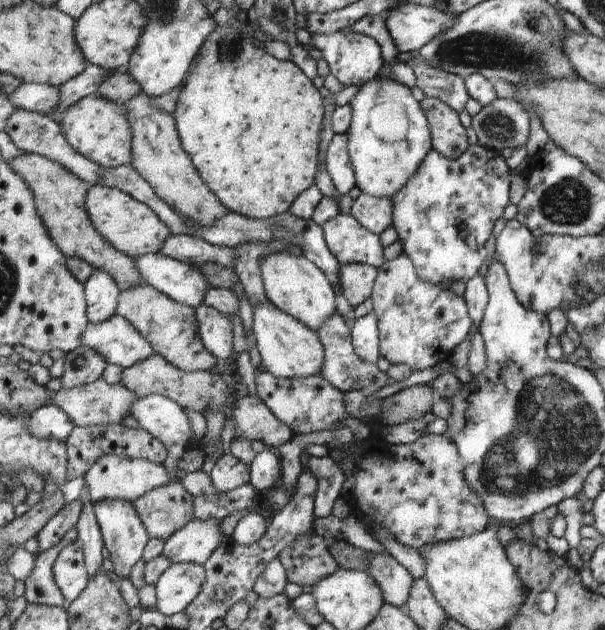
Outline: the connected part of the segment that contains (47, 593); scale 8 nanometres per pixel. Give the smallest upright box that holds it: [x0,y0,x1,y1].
[24,524,79,607]

